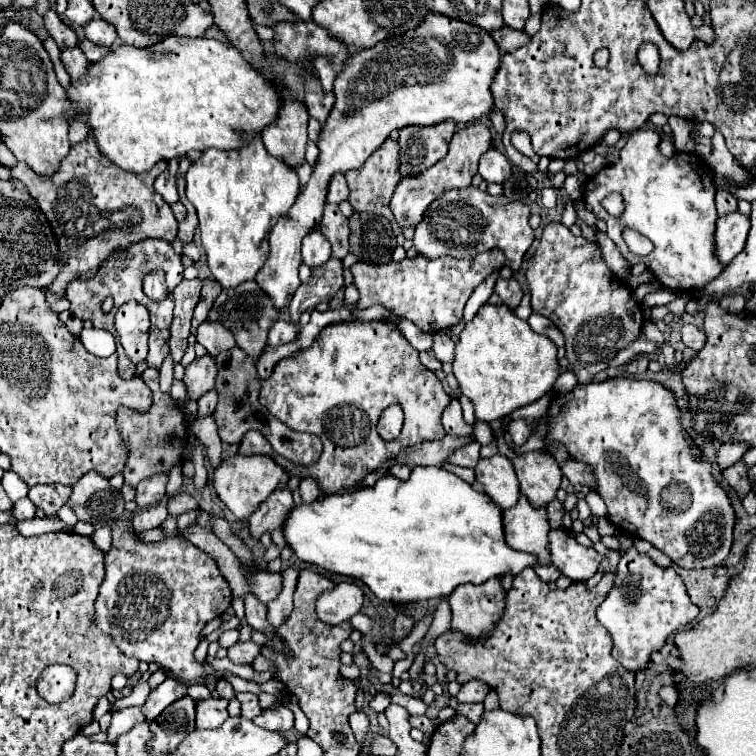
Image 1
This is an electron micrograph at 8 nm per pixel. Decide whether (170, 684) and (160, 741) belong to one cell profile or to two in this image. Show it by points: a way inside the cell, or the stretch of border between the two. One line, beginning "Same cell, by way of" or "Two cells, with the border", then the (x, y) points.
Two cells, with the border (150, 724), (171, 703), (181, 699), (181, 697), (188, 696)

